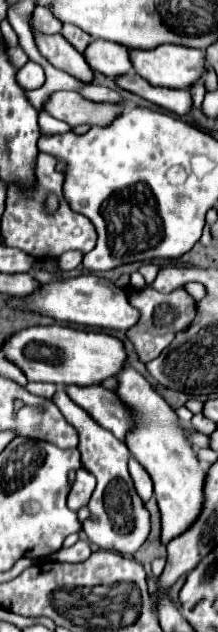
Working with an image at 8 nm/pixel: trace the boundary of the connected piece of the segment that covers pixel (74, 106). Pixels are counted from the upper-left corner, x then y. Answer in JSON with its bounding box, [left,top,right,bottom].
[43,93,125,127]

